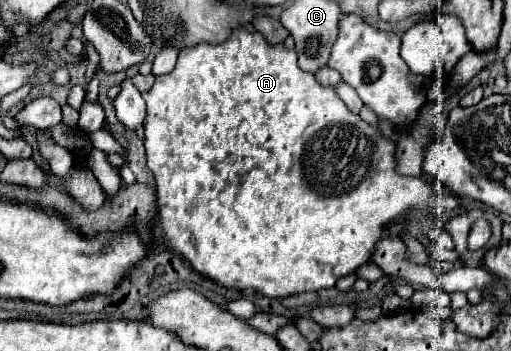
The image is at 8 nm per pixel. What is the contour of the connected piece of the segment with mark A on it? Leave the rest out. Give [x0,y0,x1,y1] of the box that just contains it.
[143,28,419,298]

